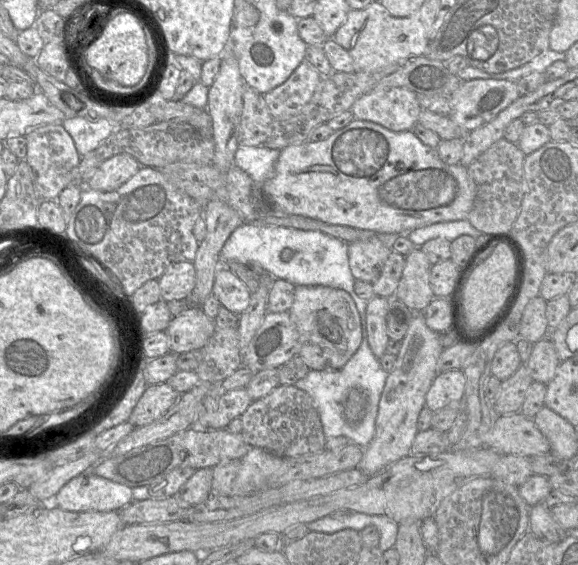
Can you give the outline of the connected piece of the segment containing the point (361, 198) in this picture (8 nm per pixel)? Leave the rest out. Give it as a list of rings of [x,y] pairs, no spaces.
[[[358,119],[323,141],[306,141],[282,149],[274,174],[262,185],[262,191],[270,202],[290,215],[398,235],[439,222],[466,220],[476,196],[476,186],[467,167],[445,164],[437,149],[425,145],[411,130],[394,132],[375,122]]]

